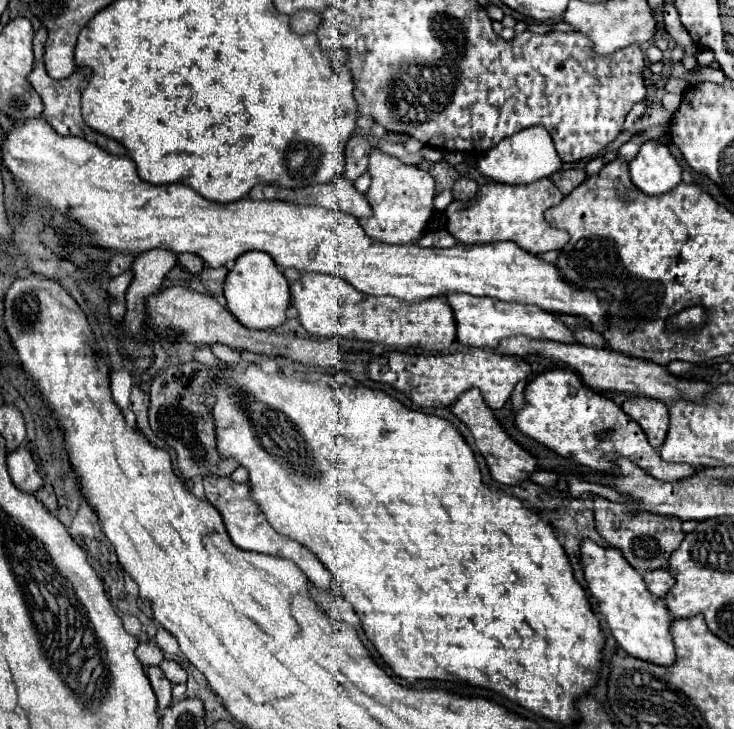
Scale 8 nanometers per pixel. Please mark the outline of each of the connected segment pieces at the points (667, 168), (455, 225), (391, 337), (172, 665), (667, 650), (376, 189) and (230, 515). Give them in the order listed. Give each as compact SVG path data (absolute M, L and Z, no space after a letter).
M656 140L642 144L638 156L630 162L632 182L644 194L666 194L682 182L682 168L670 150Z
M542 178L530 184L500 184L500 182L488 182L478 190L478 198L466 206L460 208L460 202L454 200L446 210L448 218L448 232L460 242L460 244L486 244L486 242L504 242L512 240L526 252L548 252L548 250L560 250L568 240L568 232L556 230L548 226L544 220L544 212L558 204L562 200L562 192L554 186L550 178Z
M316 272L300 274L300 280L290 284L290 296L300 324L308 334L318 338L340 336L360 342L380 342L396 350L422 348L428 352L448 350L456 340L452 308L442 298L408 304L392 296L366 296L338 276Z
M162 660L162 662L160 662L160 668L162 668L162 672L166 674L166 678L168 678L172 684L182 684L182 682L186 682L186 672L184 672L184 668L182 668L178 662Z
M592 540L582 542L582 560L584 576L592 596L598 602L598 610L604 614L616 642L634 658L658 664L672 666L676 662L676 650L670 636L670 626L674 616L666 610L662 598L656 598L644 584L642 576L624 560L620 550L602 548Z
M372 148L368 156L368 174L372 178L366 192L368 204L372 206L372 216L362 220L364 232L380 242L388 244L410 244L424 234L424 226L434 212L434 178L430 172L404 164L396 156L384 154Z
M204 476L204 492L206 492L206 500L222 514L224 518L224 526L232 538L232 542L242 548L242 550L250 550L250 552L262 552L262 554L272 554L272 556L280 556L280 558L288 558L292 560L306 576L308 580L322 592L332 592L332 576L328 572L328 568L324 568L324 564L302 544L288 540L286 536L280 536L266 520L266 516L262 514L262 510L258 508L258 504L252 500L250 496L250 484L238 484L232 478L218 478L218 476Z

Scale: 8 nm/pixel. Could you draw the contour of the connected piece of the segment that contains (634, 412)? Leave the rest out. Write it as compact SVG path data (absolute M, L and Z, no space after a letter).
M632 396L622 404L622 410L642 426L648 442L654 448L660 448L664 444L668 432L668 406L662 400Z

